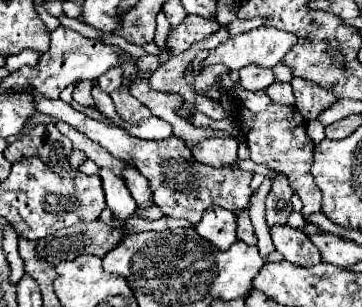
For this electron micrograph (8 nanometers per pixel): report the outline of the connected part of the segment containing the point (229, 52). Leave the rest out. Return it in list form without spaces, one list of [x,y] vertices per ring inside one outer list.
[[[260,26],[250,32],[228,38],[216,50],[210,50],[208,58],[202,60],[200,68],[212,64],[224,64],[228,70],[240,70],[250,64],[272,68],[296,44],[296,40],[298,38],[290,32],[282,32],[270,26]]]

